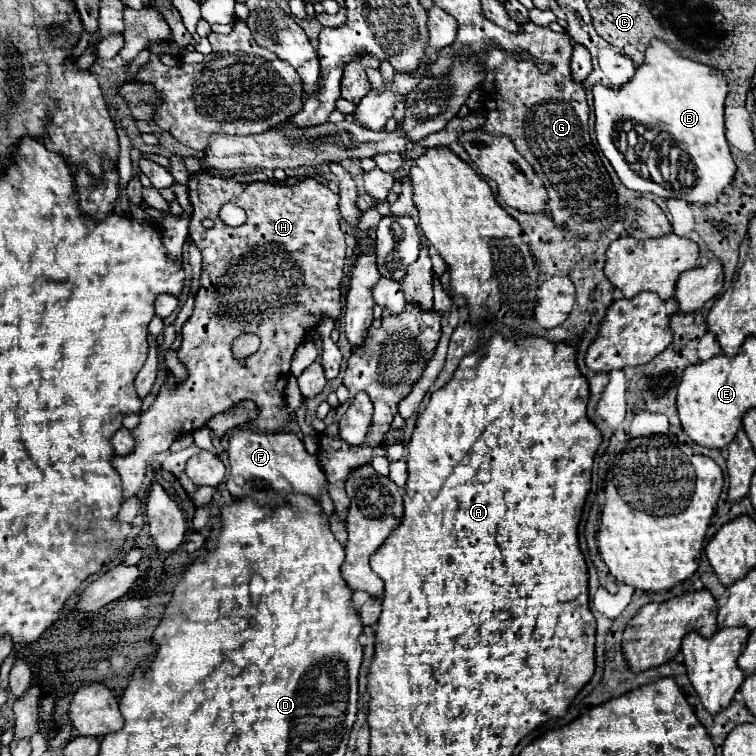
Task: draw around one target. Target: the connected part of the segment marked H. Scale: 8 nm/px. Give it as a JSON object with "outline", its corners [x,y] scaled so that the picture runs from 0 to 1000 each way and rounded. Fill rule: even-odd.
{"outline":[[[259,229],[259,231],[254,231],[251,239],[249,239],[249,255],[251,255],[251,269],[254,269],[254,274],[257,274],[257,279],[254,279],[254,292],[251,292],[251,313],[254,313],[254,319],[259,321],[259,327],[265,329],[265,335],[267,335],[265,382],[262,382],[259,390],[257,390],[257,411],[254,411],[251,422],[249,422],[249,425],[243,427],[243,433],[241,433],[241,456],[238,456],[238,462],[235,462],[235,475],[238,475],[238,480],[246,485],[249,499],[246,499],[243,504],[235,504],[230,512],[225,512],[222,504],[217,504],[217,509],[212,512],[212,520],[206,522],[206,530],[198,536],[196,544],[190,544],[190,546],[185,549],[183,565],[175,570],[175,575],[177,575],[177,581],[180,581],[180,594],[177,594],[177,599],[164,602],[164,604],[151,604],[151,607],[148,607],[151,620],[153,620],[156,628],[161,631],[164,660],[169,660],[169,657],[175,657],[175,655],[183,652],[183,647],[185,647],[185,642],[188,642],[188,636],[190,636],[193,615],[196,615],[196,610],[198,610],[206,599],[222,597],[225,586],[228,586],[233,578],[249,575],[249,573],[265,567],[267,562],[272,562],[272,557],[275,557],[278,552],[283,552],[283,549],[288,549],[288,546],[294,546],[294,544],[302,544],[304,538],[315,536],[315,533],[323,530],[323,528],[333,528],[333,530],[339,533],[339,538],[341,538],[341,549],[339,549],[339,554],[333,557],[333,565],[336,565],[336,567],[341,567],[341,570],[370,570],[370,567],[381,560],[381,554],[384,554],[384,544],[381,544],[378,530],[376,530],[376,512],[378,512],[381,493],[384,493],[384,475],[386,475],[386,467],[389,467],[392,459],[402,451],[402,446],[405,446],[410,438],[415,438],[415,435],[421,433],[421,427],[423,427],[426,422],[437,419],[437,422],[447,425],[450,417],[452,417],[450,369],[452,369],[452,364],[455,364],[452,356],[455,356],[458,321],[455,321],[452,303],[450,303],[450,279],[447,279],[447,263],[450,263],[450,261],[447,261],[444,255],[439,255],[434,247],[423,245],[421,239],[415,239],[415,237],[410,237],[410,234],[405,234],[405,237],[394,239],[392,245],[381,247],[381,245],[360,245],[360,242],[347,242],[347,239],[315,242],[310,234],[283,234],[283,231],[275,231],[275,229]],[[296,269],[310,269],[310,271],[315,271],[315,274],[320,274],[320,276],[325,279],[325,295],[317,298],[317,300],[302,300],[299,295],[294,295],[294,292],[288,290],[288,276],[291,276],[291,271],[296,271]],[[270,290],[280,290],[280,292],[283,292],[283,300],[278,300],[278,303],[267,300],[267,292],[270,292]],[[320,440],[339,440],[339,443],[344,446],[344,462],[341,462],[336,470],[331,470],[323,483],[320,483],[320,480],[310,472],[310,467],[307,467],[307,454],[310,454],[310,448],[312,448],[315,443],[320,443]]]}

